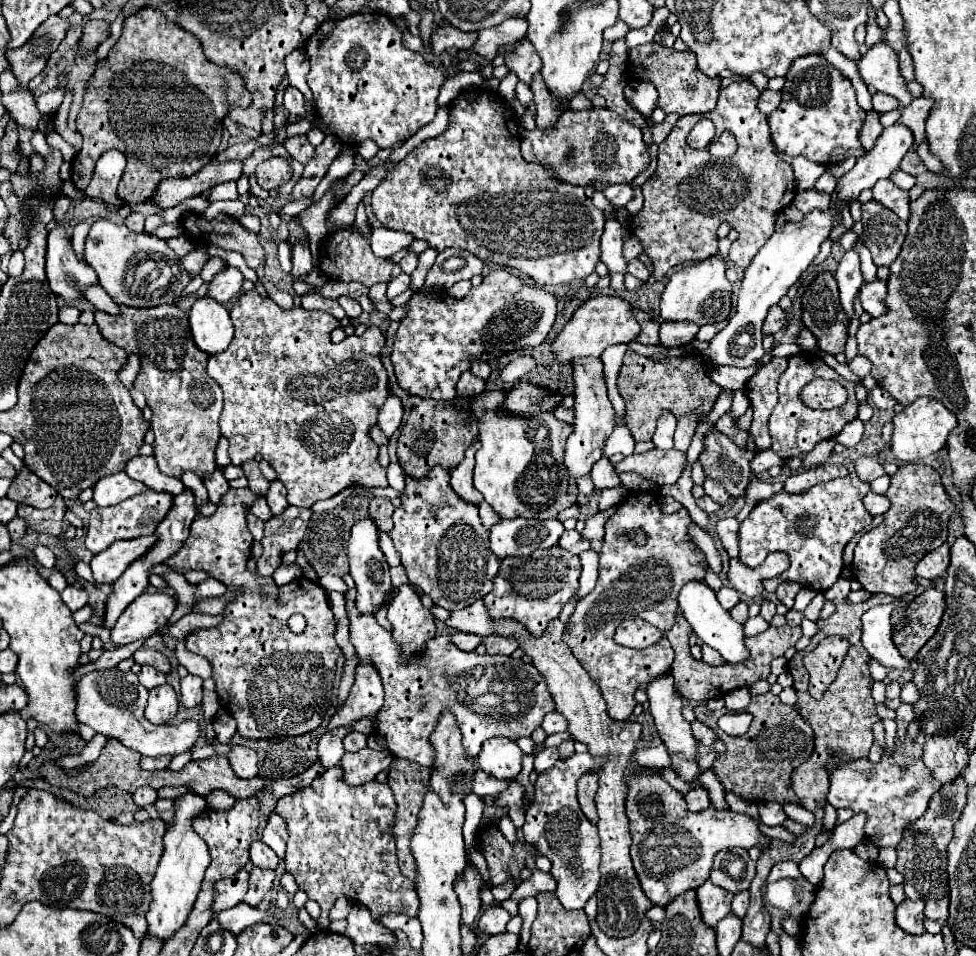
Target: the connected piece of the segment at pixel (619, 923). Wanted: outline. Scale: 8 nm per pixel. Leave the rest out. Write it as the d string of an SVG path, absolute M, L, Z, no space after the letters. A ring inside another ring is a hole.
M477 600L463 610L451 612L447 626L457 628L461 632L477 634L481 638L487 638L487 636L515 638L519 642L519 648L533 660L533 666L545 678L545 684L555 702L555 710L567 718L567 732L573 736L573 740L583 742L589 748L589 754L599 766L599 772L597 772L599 790L595 796L597 814L599 814L597 828L601 838L601 880L597 888L597 900L599 900L597 922L599 922L599 928L611 938L623 938L633 934L635 926L633 928L629 928L629 924L625 926L625 920L643 920L645 910L651 908L651 902L643 894L631 864L631 856L629 856L631 834L627 828L627 814L625 814L625 800L629 792L627 778L633 774L639 774L641 770L641 766L631 760L641 738L641 724L639 722L623 724L607 716L605 700L601 696L599 686L589 678L589 674L583 670L579 660L571 654L569 646L561 640L561 634L565 628L561 620L551 620L549 628L537 638L537 636L531 636L531 632L517 620L511 620L511 618L493 620L485 602Z

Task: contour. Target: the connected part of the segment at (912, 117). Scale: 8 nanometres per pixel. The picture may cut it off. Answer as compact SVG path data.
M921 96L921 98L913 98L913 102L901 110L899 122L913 130L915 142L925 140L925 118L929 116L931 106L933 106L933 100Z

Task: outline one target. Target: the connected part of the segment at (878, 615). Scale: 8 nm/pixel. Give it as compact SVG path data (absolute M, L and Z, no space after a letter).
M895 598L891 604L873 606L861 618L863 622L863 648L887 668L909 668L909 660L901 658L893 640L891 640L891 612L901 606L901 598Z

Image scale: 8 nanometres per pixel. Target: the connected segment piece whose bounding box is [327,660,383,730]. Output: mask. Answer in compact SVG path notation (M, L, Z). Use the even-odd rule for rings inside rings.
M361 660L355 670L355 684L343 708L329 720L327 730L351 728L363 718L373 718L383 706L383 686L377 670L369 660Z

